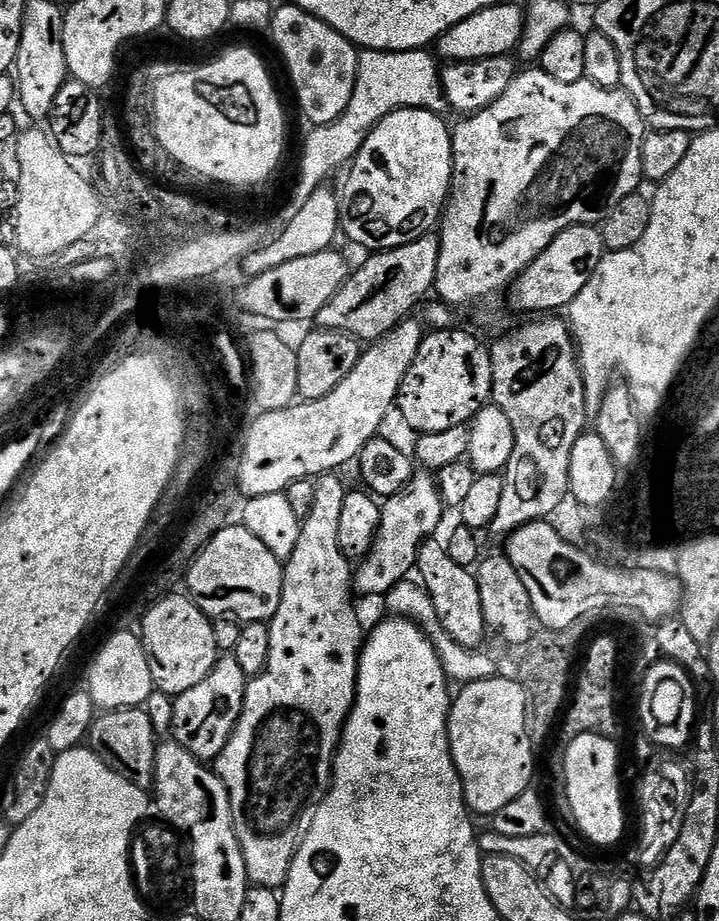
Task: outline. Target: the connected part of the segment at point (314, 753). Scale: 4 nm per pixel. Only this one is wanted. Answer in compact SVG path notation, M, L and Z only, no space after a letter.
M325 474L315 481L314 502L310 507L307 517L302 520L300 533L298 534L298 546L294 546L294 554L290 554L288 560L283 561L284 581L282 582L282 598L278 602L278 610L274 618L268 624L270 630L270 654L266 666L257 674L251 677L248 688L244 691L244 705L242 714L236 723L236 729L232 732L230 742L226 742L226 750L214 762L214 771L220 777L220 781L226 786L230 806L232 807L232 817L236 827L236 837L242 846L242 858L246 862L246 874L249 881L257 888L283 889L288 871L292 865L292 859L296 853L298 844L294 839L288 840L288 835L292 832L292 827L296 824L296 819L300 816L300 811L307 804L315 805L328 791L328 786L332 778L332 760L336 756L336 747L340 744L340 733L344 730L344 722L348 718L348 713L352 711L356 701L356 665L360 659L360 650L364 646L366 639L366 628L360 625L360 616L356 613L356 608L352 605L354 597L354 568L347 556L342 554L342 546L338 542L338 525L342 518L342 505L346 503L349 489L344 488L342 481L336 474Z

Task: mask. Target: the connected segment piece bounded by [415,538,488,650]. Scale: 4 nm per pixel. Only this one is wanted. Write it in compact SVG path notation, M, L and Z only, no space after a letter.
M438 538L425 540L419 548L415 569L417 575L420 574L418 578L421 585L426 588L428 597L434 604L441 631L450 634L459 645L473 650L479 649L486 634L488 635L488 627L485 622L485 612L482 610L482 600L475 573L458 566L450 558L445 543Z

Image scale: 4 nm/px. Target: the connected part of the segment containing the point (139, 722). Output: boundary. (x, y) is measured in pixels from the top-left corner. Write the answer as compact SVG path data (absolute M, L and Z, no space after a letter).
M143 707L111 709L97 715L88 742L92 751L127 781L144 791L149 791L155 785L158 736Z

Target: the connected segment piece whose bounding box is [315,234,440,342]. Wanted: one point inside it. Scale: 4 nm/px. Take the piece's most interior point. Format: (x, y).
(386, 289)

